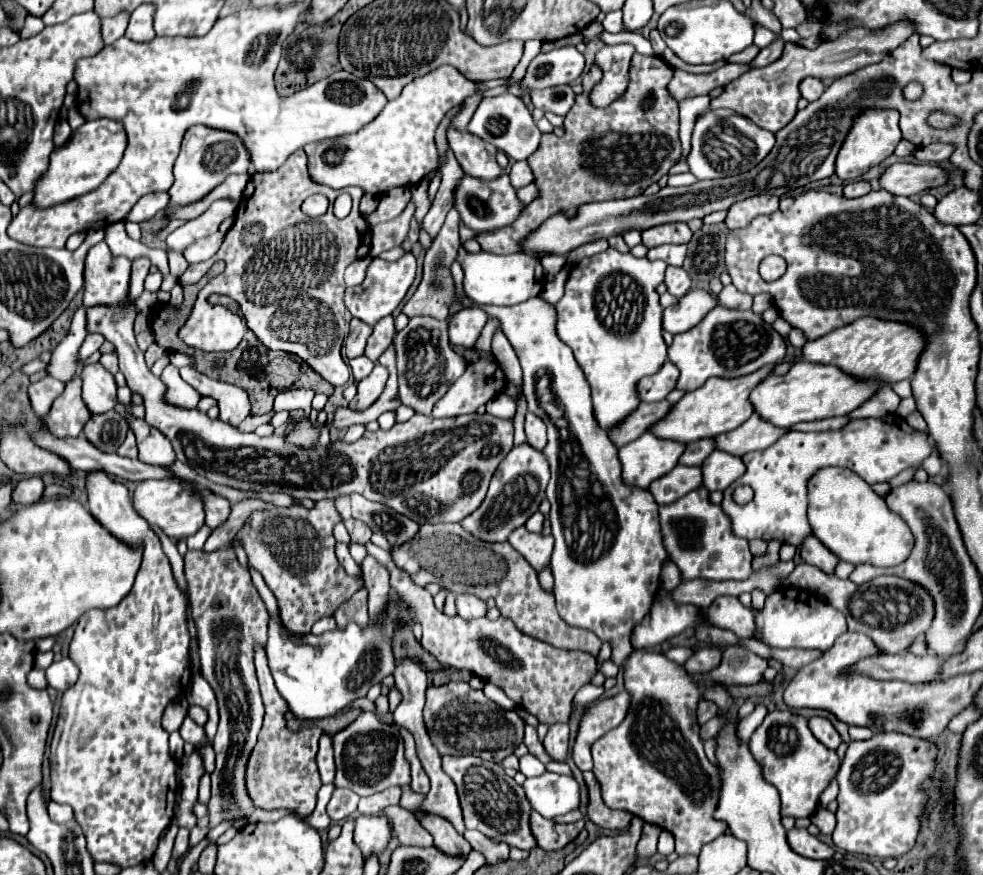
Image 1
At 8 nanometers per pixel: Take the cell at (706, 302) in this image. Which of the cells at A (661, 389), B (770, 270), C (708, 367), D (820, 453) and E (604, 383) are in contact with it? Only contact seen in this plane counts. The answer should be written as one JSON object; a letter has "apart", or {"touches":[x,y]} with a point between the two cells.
{"A":"apart","B":"apart","C":{"touches":[699,322]},"D":"apart","E":{"touches":[662,319]}}

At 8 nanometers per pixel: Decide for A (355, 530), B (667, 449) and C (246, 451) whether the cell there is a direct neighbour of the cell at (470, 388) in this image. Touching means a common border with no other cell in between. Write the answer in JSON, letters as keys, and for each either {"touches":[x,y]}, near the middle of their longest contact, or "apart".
{"A":"apart","B":"apart","C":{"touches":[452,416]}}

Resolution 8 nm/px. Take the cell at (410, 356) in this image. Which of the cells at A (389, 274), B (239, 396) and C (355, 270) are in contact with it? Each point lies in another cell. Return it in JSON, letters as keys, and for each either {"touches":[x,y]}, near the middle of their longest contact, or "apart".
{"A":"apart","B":"apart","C":"apart"}

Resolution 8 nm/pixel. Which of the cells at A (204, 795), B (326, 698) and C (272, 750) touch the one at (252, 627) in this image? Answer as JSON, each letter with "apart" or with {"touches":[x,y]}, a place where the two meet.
{"A":{"touches":[211,787]},"B":{"touches":[266,630]},"C":{"touches":[261,724]}}

